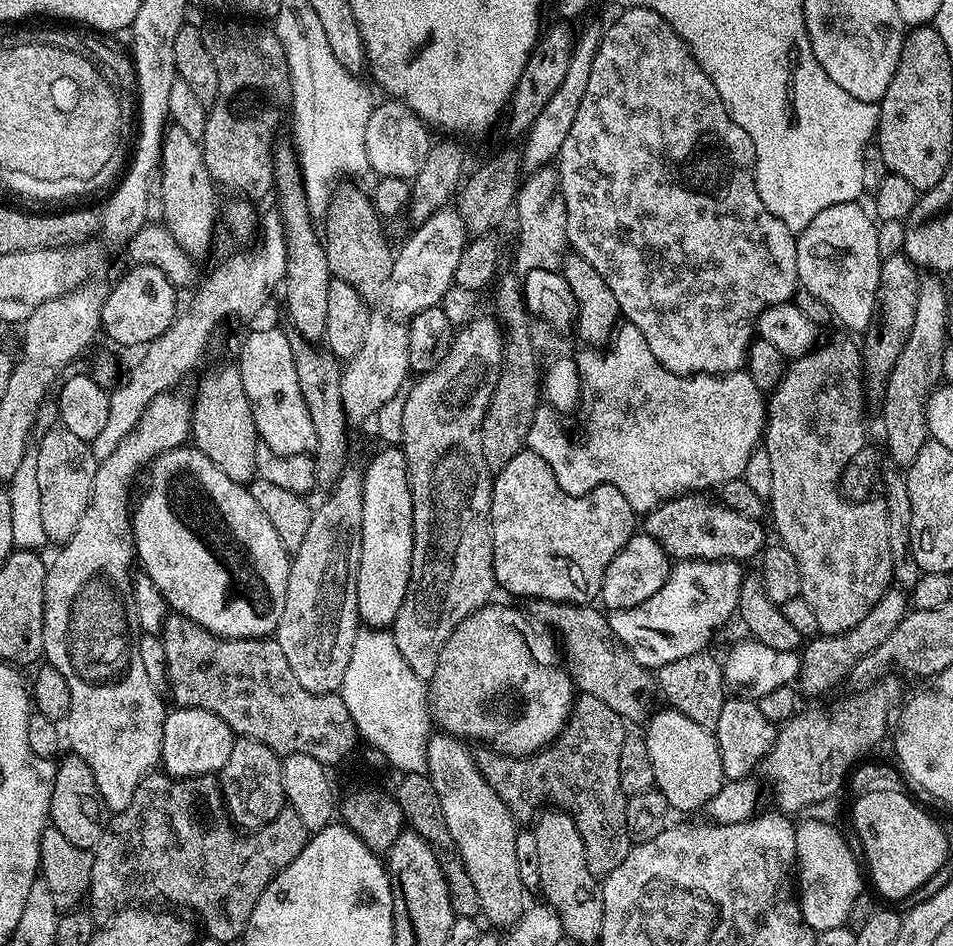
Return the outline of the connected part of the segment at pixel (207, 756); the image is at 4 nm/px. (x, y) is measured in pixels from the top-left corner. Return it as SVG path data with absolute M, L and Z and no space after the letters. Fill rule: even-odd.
M173 707L165 715L162 726L162 746L159 763L163 771L173 778L191 778L218 774L230 759L234 734L226 722L216 714L201 708ZM173 711L173 712L172 712Z

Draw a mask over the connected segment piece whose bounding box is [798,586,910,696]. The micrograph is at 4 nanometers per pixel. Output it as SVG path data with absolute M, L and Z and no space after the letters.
M892 586L882 594L882 598L878 598L878 602L872 607L870 614L866 614L866 618L862 618L862 622L858 622L858 626L837 636L821 634L809 639L800 652L799 691L801 693L804 691L808 696L820 696L823 692L838 687L843 680L847 681L852 675L854 666L858 666L860 659L870 655L874 650L878 650L878 646L882 646L882 642L886 642L886 638L890 638L890 634L894 634L898 622L902 622L902 618L908 615L909 611L909 597L899 587Z

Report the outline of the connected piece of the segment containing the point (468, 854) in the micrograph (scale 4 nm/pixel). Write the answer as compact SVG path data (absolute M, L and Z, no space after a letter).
M443 730L437 731L428 739L426 762L426 775L438 794L438 802L442 802L446 827L458 846L458 854L462 854L462 862L466 862L466 874L470 874L474 890L478 890L483 919L497 924L492 925L497 929L507 929L523 916L526 907L526 890L522 878L518 878L518 854L514 854L517 821L512 819L506 802L494 794L490 782L478 772L465 741Z

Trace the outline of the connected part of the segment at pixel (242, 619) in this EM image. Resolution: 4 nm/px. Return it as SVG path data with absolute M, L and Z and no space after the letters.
M181 446L171 448L169 452L163 452L148 465L143 480L144 489L140 492L140 501L137 504L135 501L130 512L134 556L142 571L152 579L154 586L158 586L169 609L173 613L190 618L198 626L213 632L216 636L225 636L227 640L259 640L271 637L282 618L282 606L286 606L290 553L282 546L274 526L270 526L266 514L262 514L262 509L258 507L258 502L254 502L247 487L238 482L230 482L230 478L226 478L226 474L222 474L222 470L218 470L218 466L214 466L214 462L210 462L210 458L206 458L206 454L202 454L195 446Z

